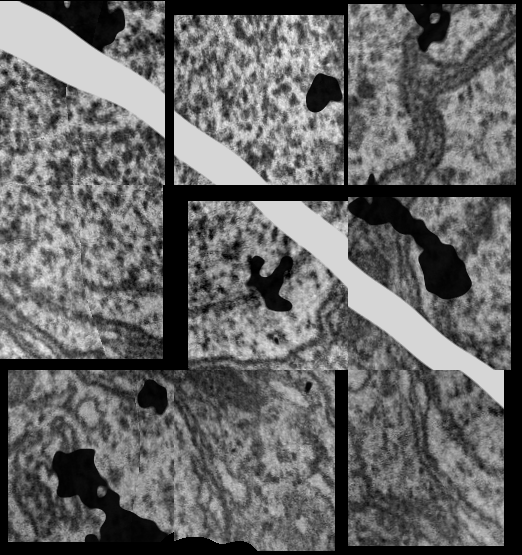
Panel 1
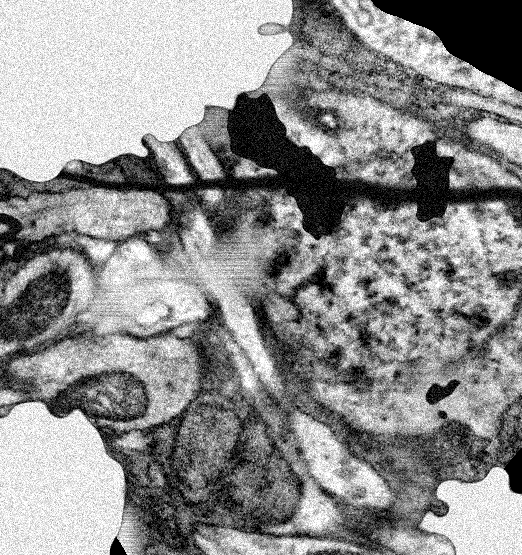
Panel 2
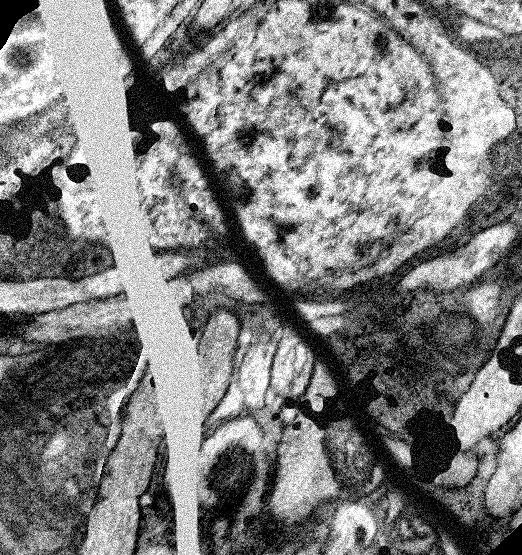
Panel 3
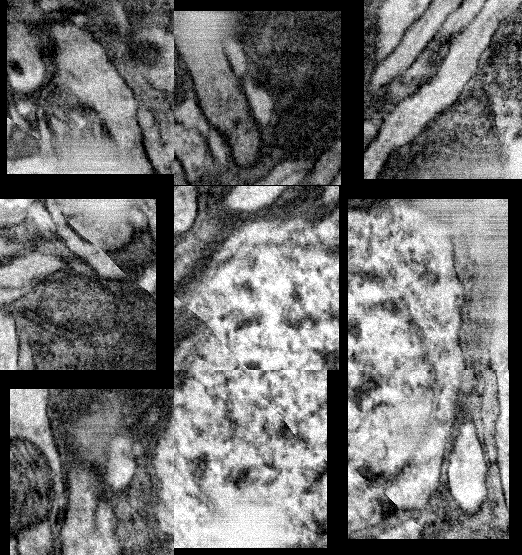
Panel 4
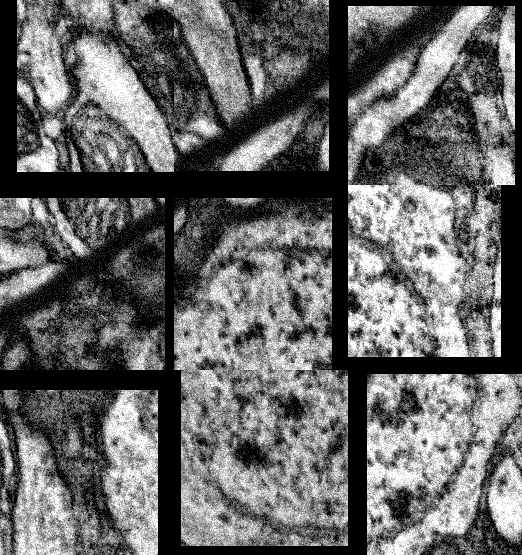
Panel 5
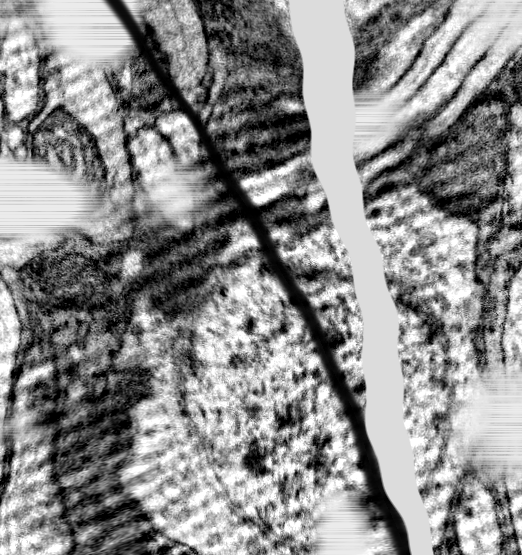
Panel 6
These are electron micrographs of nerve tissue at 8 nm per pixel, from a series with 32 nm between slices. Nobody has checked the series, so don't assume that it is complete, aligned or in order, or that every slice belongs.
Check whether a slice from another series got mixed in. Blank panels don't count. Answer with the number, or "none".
1

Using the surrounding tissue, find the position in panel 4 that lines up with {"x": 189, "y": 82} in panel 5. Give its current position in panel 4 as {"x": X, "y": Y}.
{"x": 174, "y": 75}

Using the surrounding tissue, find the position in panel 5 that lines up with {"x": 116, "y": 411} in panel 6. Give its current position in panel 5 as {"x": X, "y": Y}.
{"x": 87, "y": 413}

